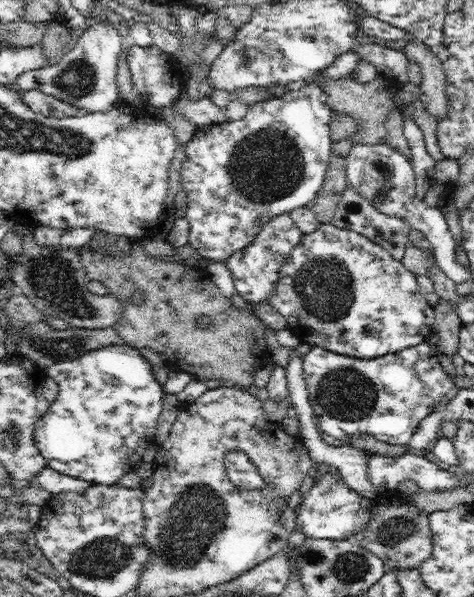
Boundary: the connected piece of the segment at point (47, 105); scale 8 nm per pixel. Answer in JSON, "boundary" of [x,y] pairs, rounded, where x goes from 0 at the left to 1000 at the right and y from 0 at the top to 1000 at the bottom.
{"boundary":[[[82,151],[49,152],[44,166],[53,169],[53,174],[59,174],[68,188],[95,196],[112,196],[112,199],[162,194],[175,189],[171,183],[162,183],[154,174],[95,159]]]}

